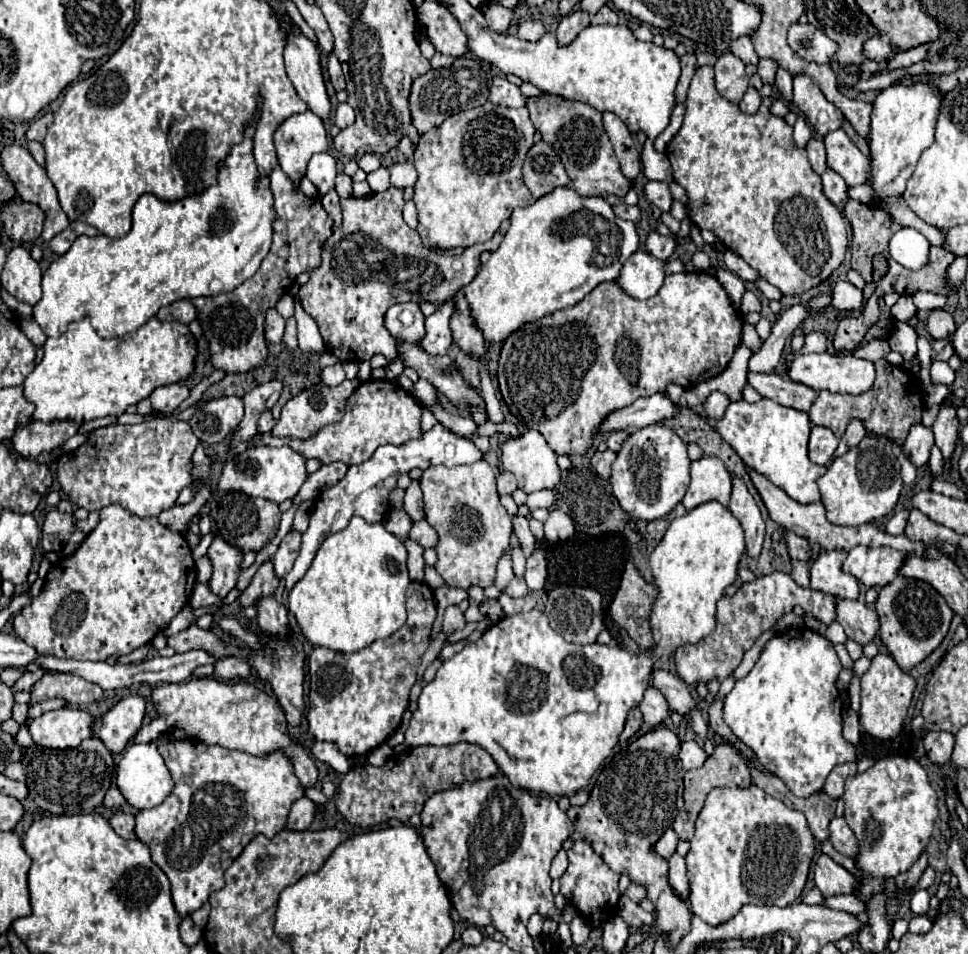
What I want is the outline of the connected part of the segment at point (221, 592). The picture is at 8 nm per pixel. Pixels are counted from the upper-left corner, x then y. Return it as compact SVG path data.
M215 536L207 554L213 562L213 574L208 587L214 594L224 598L237 584L245 552L239 550L237 546L231 546L223 538Z

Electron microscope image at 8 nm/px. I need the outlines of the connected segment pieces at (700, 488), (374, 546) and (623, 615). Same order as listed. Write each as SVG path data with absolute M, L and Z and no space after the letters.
M703 456L691 462L691 484L683 496L687 510L697 508L703 502L717 500L723 506L729 504L731 496L731 474L725 464L715 456Z
M355 516L351 518L345 530L329 536L321 544L311 568L307 570L303 580L299 580L291 590L287 598L287 610L295 616L303 636L313 646L325 646L345 654L359 652L373 640L391 636L407 620L405 590L411 584L411 580L407 574L405 560L407 560L407 550L397 536L387 532L383 524L367 524L363 518Z
M629 562L625 566L621 586L611 602L609 614L621 628L627 630L627 634L637 642L641 650L655 648L653 632L649 626L649 614L657 594L657 586L645 582L639 576L637 568Z

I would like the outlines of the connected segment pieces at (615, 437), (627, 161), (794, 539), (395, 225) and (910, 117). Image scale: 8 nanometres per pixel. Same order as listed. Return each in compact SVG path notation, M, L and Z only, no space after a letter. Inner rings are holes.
M615 430L615 432L611 432L611 434L607 436L607 446L609 446L609 450L617 452L617 450L621 448L623 440L627 440L627 438L629 438L629 434L623 432L623 430Z
M603 112L603 124L617 154L623 176L627 180L633 180L641 171L640 152L633 134L625 126L625 122L613 112Z
M785 532L785 540L789 544L789 556L793 560L801 560L801 562L811 562L811 546L809 540L803 536L797 536L795 532Z
M395 186L371 198L341 200L343 226L323 244L321 266L313 270L309 282L301 286L299 296L303 310L315 318L329 348L327 352L339 360L361 362L371 360L375 354L393 360L397 356L397 342L383 324L387 308L397 302L445 302L455 290L461 290L477 276L481 270L479 254L494 252L503 240L503 235L497 232L485 244L469 246L459 256L437 254L427 250L419 232L405 224L401 216L403 204L403 190ZM385 262L393 262L395 268L387 272ZM391 274L397 274L397 278L391 278ZM405 286L409 286L409 290L403 290Z
M929 80L929 82L913 82L909 86L893 84L885 88L873 102L871 132L869 132L869 148L871 148L869 184L881 198L903 194L905 184L913 174L921 152L933 144L941 98L943 94L939 92L937 84Z

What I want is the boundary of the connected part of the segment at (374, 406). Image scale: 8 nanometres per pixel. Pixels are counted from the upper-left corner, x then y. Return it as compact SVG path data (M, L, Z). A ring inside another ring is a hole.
M367 380L351 394L351 400L345 406L345 414L337 424L325 426L309 440L275 438L271 434L263 434L263 444L267 446L289 444L295 452L303 454L303 458L317 458L321 464L331 464L335 460L347 466L361 464L367 458L371 458L373 452L383 444L401 446L413 438L421 438L423 434L421 412L423 408L399 384L389 380Z

